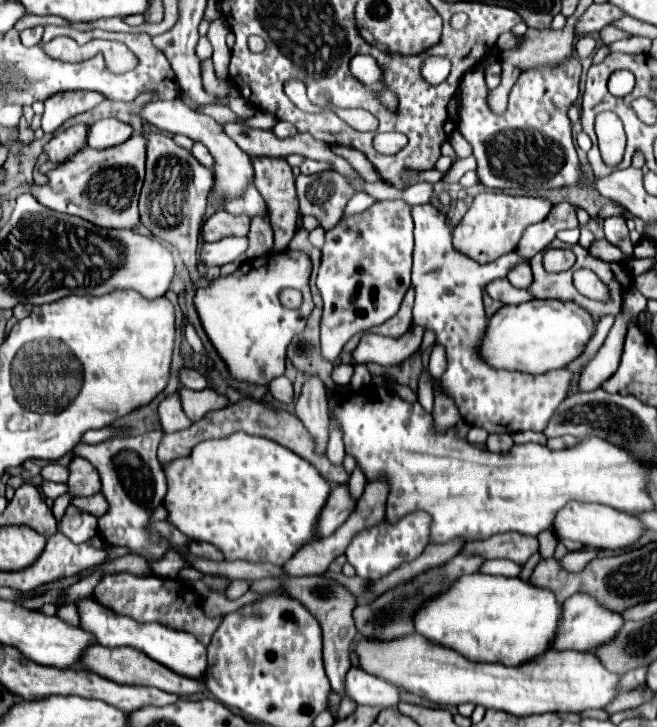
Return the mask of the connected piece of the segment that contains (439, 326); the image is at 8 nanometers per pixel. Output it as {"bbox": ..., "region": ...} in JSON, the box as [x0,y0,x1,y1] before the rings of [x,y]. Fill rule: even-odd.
{"bbox":[413,206,575,434],"region":[[[413,206],[413,220],[413,322],[417,326],[423,326],[425,330],[435,332],[435,344],[445,346],[447,350],[447,370],[441,378],[437,378],[441,392],[455,402],[461,418],[469,426],[485,428],[489,434],[517,434],[523,430],[543,432],[543,428],[555,414],[555,408],[559,408],[559,404],[567,398],[575,374],[567,368],[551,370],[537,376],[499,370],[489,366],[481,356],[481,344],[489,324],[489,318],[483,308],[483,290],[491,280],[507,278],[509,268],[515,268],[515,264],[529,262],[529,258],[511,252],[495,262],[481,266],[453,248],[451,226],[435,206]]]}

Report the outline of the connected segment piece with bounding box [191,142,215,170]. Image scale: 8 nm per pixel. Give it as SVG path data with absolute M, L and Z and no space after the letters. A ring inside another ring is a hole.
M195 142L195 146L193 146L193 156L203 164L203 166L207 166L207 168L211 168L213 170L213 164L215 164L215 160L213 160L213 156L211 156L211 152L209 152L209 148L207 146L203 146L201 142Z

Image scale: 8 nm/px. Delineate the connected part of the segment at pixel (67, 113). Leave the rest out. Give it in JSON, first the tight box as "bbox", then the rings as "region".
{"bbox":[41,92,105,134],"region":[[[61,92],[45,102],[41,128],[45,134],[53,134],[65,120],[91,110],[105,98],[99,92]]]}

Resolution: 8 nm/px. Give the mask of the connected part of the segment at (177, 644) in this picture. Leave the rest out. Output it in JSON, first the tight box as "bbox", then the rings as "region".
{"bbox":[77,598,207,680],"region":[[[83,598],[77,602],[79,614],[81,614],[81,626],[97,636],[97,642],[107,648],[121,648],[121,646],[131,646],[143,654],[147,654],[151,660],[167,666],[169,670],[197,678],[201,680],[207,670],[207,648],[189,632],[167,628],[165,624],[139,624],[137,620],[131,620],[129,616],[115,614],[113,610],[97,604],[95,598]]]}

